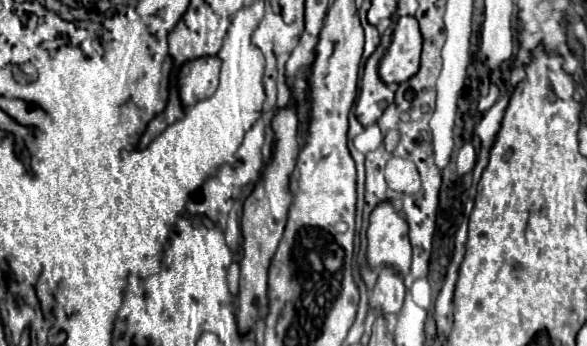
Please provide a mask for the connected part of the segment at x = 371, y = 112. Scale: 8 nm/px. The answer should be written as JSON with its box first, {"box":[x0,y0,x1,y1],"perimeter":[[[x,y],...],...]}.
{"box":[356,25,394,127],"perimeter":[[[390,25],[388,31],[382,35],[382,45],[374,51],[374,57],[366,61],[364,77],[360,83],[360,95],[356,101],[356,119],[364,127],[376,123],[382,117],[384,109],[394,101],[394,91],[388,85],[382,85],[382,81],[378,81],[378,61],[382,59],[382,53],[390,41],[392,29],[394,25]]]}

